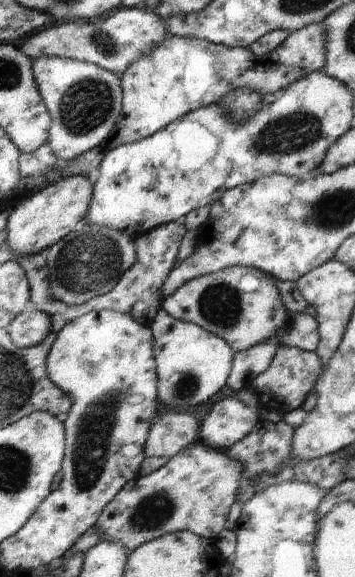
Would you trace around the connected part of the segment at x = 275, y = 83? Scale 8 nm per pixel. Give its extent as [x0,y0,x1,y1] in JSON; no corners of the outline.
[100,23,325,152]

